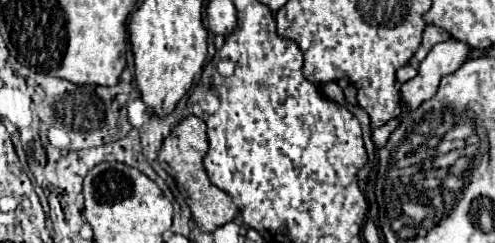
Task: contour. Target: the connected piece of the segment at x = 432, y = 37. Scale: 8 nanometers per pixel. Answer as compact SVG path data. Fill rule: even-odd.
M427 25L427 27L425 27L425 31L423 31L421 45L419 45L417 53L411 57L409 65L411 65L411 67L417 67L417 65L419 65L419 61L423 61L423 59L425 59L425 55L431 51L431 47L433 47L433 45L437 45L437 43L441 43L441 41L447 41L447 39L451 39L449 33L439 31L439 27L431 27L431 25Z

